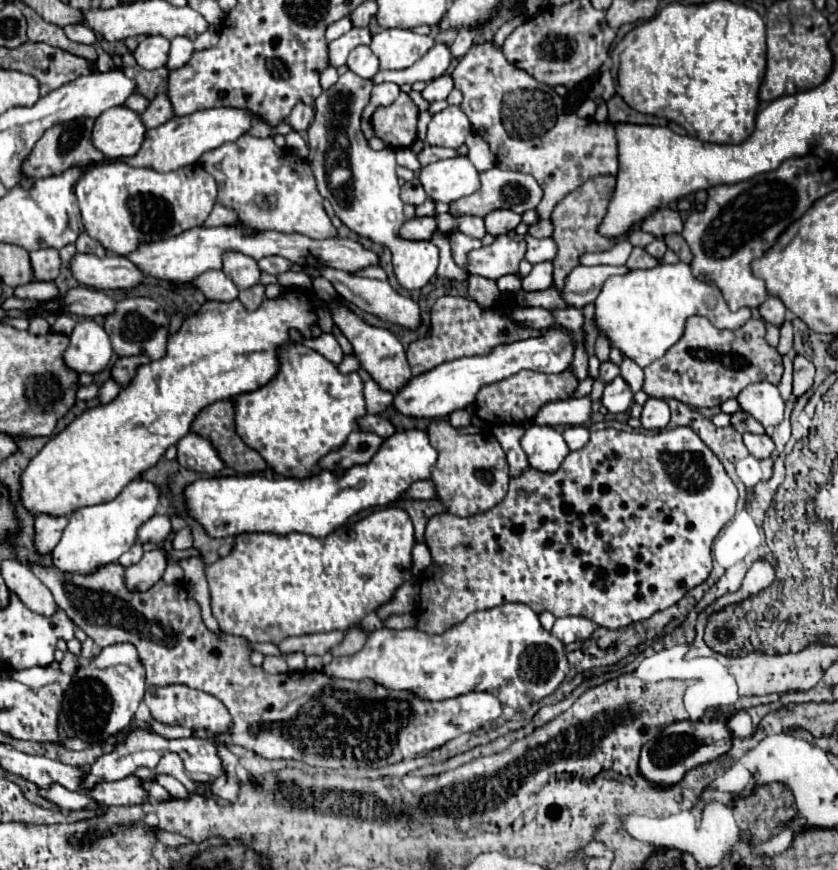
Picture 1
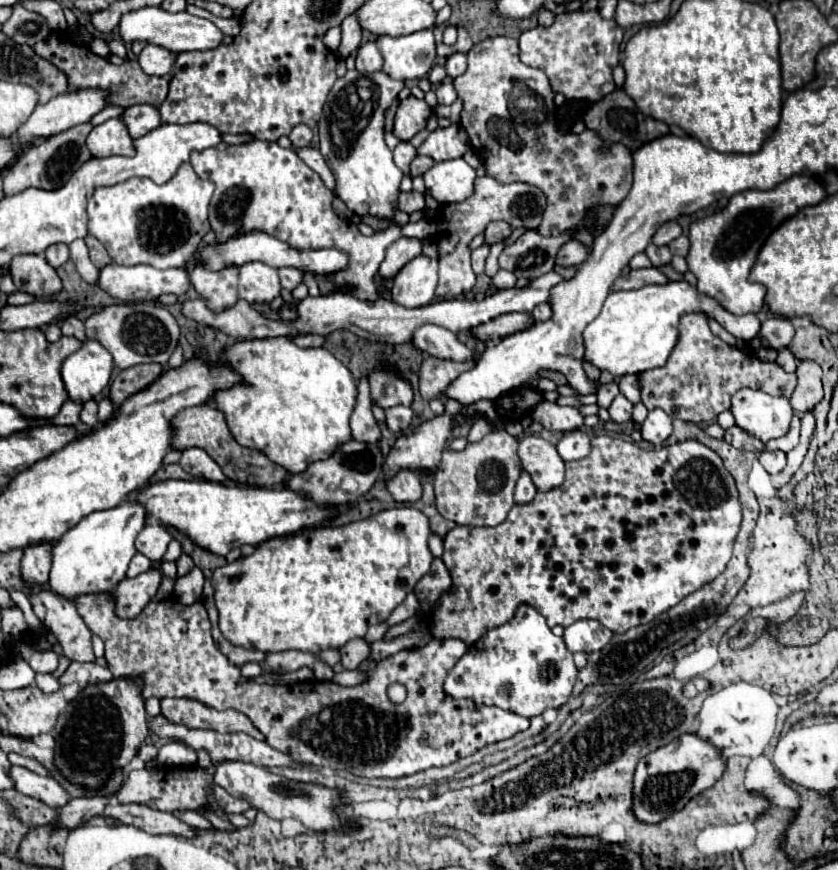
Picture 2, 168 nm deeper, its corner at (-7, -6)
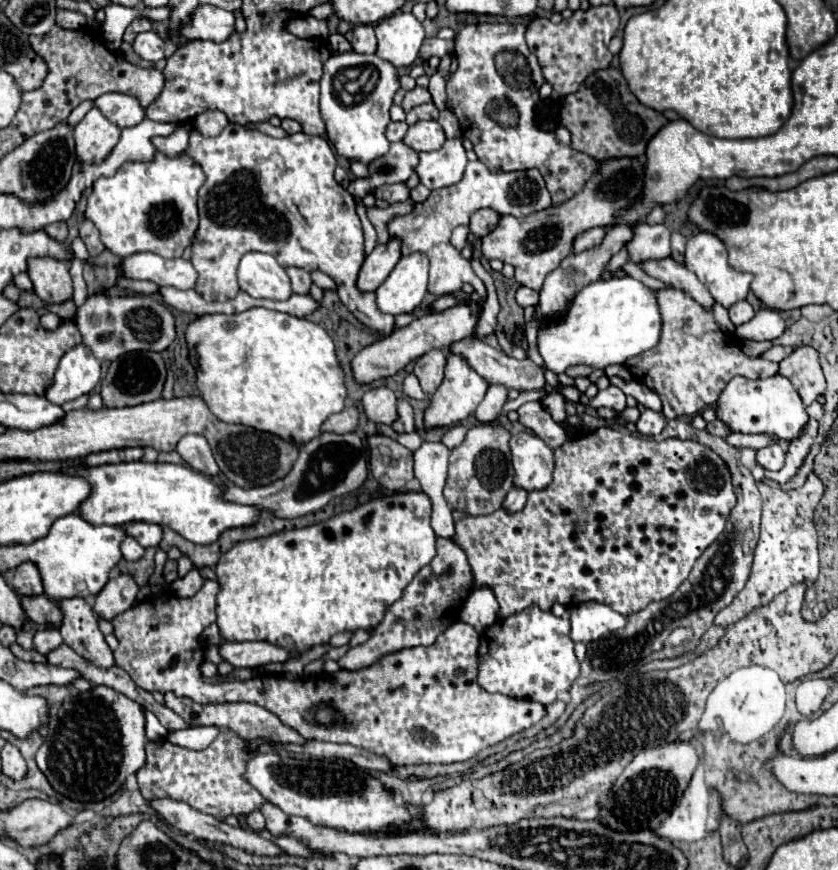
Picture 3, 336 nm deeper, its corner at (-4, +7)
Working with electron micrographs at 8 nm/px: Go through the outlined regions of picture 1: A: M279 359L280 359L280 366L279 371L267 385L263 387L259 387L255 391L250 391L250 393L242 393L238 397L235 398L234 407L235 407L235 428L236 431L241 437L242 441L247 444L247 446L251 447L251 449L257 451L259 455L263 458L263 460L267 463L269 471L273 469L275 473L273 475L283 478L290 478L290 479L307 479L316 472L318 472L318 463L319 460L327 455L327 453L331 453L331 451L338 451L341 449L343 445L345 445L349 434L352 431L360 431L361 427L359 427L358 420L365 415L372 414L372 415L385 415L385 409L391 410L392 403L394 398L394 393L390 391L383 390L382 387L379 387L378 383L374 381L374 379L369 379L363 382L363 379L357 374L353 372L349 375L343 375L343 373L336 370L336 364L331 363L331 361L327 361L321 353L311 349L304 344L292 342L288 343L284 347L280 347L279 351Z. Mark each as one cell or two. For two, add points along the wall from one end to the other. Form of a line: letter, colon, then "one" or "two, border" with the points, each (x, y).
A: two, border (364, 382), (363, 398), (368, 413)

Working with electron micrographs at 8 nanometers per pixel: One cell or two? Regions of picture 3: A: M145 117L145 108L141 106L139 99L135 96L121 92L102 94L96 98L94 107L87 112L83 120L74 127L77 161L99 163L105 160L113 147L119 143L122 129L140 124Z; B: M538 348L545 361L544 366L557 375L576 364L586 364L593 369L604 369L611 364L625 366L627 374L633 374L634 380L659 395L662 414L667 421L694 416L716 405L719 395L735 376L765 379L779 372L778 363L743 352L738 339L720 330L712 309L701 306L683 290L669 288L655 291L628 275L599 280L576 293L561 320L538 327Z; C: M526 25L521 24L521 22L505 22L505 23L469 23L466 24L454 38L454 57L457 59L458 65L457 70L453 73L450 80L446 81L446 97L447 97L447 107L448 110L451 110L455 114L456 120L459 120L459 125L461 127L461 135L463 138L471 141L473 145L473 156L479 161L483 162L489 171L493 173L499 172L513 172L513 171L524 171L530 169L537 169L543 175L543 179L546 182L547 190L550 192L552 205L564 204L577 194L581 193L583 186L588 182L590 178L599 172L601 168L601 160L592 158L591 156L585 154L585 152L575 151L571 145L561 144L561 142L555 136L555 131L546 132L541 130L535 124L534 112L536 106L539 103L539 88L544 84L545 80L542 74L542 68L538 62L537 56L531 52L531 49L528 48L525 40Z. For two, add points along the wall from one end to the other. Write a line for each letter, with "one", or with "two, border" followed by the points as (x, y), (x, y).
A: two, border (94, 107), (108, 118), (122, 128)
B: two, border (656, 291), (656, 300), (662, 319), (658, 342), (653, 347), (633, 355), (625, 365)
C: one

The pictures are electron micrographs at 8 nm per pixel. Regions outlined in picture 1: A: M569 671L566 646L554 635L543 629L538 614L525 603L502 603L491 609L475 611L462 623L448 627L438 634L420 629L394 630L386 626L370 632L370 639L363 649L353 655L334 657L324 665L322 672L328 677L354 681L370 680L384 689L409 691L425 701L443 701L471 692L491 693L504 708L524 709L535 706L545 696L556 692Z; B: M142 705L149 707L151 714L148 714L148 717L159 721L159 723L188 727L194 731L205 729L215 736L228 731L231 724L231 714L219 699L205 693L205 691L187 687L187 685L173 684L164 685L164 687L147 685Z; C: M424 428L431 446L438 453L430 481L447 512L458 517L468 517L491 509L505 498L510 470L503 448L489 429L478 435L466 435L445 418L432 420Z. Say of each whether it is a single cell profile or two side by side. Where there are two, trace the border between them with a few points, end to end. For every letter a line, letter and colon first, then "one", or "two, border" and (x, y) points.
A: one
B: one
C: one

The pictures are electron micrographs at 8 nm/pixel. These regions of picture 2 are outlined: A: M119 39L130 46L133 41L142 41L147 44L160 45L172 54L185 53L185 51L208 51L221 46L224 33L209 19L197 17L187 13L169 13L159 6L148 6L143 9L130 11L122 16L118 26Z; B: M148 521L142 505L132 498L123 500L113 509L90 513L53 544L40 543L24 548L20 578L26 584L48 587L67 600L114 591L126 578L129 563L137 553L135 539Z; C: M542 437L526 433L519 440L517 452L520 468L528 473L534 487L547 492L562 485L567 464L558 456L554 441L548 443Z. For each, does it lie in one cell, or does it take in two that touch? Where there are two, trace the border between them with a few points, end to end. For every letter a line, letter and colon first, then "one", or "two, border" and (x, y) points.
A: one
B: two, border (53, 544), (50, 550), (50, 572), (45, 584), (46, 586)
C: one

